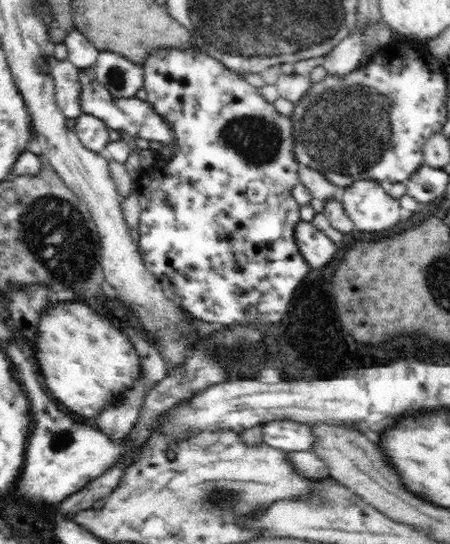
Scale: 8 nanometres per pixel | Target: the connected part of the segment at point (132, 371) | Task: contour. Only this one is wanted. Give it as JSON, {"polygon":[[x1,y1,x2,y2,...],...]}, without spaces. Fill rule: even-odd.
{"polygon":[[56,301,40,317,35,357,41,380,69,412,93,421,140,376,140,356,128,336,84,301]]}

